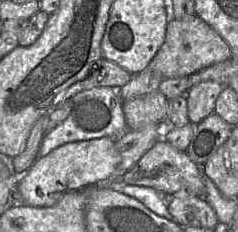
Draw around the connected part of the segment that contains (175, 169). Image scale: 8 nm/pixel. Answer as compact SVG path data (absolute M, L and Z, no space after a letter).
M159 139L140 160L121 177L127 185L151 187L159 193L186 193L203 197L205 191L204 172L200 165L193 162L186 151L180 151L163 139Z

